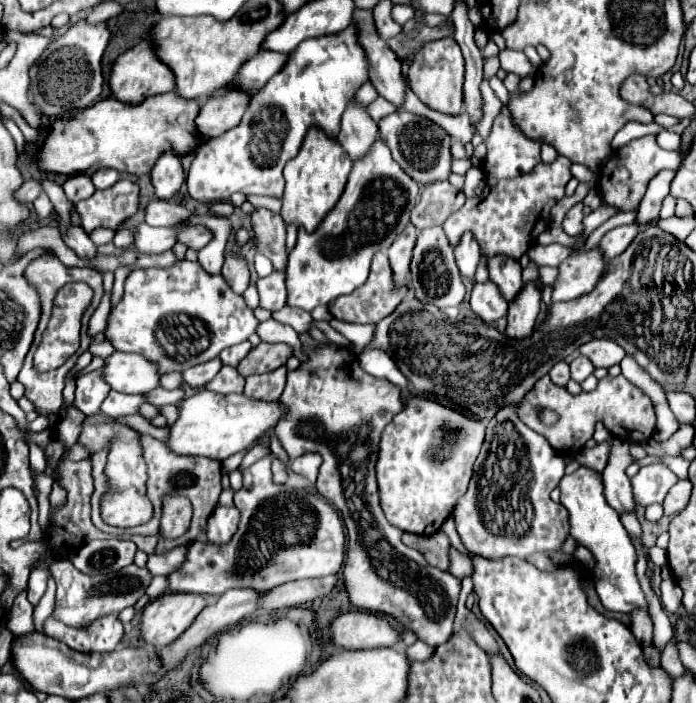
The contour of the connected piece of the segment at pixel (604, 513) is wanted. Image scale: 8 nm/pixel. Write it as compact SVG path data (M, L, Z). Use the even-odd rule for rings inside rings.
M581 466L573 474L565 474L559 482L561 488L561 504L569 510L569 522L571 522L571 536L587 546L597 564L593 568L595 574L595 590L607 610L629 614L631 610L639 606L647 606L645 594L641 590L637 572L635 572L635 562L637 562L637 552L631 544L631 538L623 524L619 522L619 512L615 512L605 496L603 496L603 482L601 476L595 474L593 470Z

